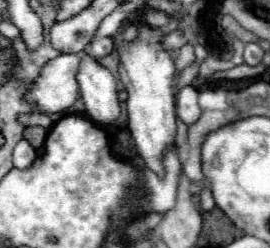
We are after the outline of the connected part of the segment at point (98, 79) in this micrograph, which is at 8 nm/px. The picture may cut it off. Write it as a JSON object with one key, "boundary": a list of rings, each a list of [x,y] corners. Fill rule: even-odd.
{"boundary":[[[83,52],[79,60],[77,84],[85,102],[87,116],[93,122],[109,124],[119,118],[121,108],[117,100],[115,76],[87,52]]]}

